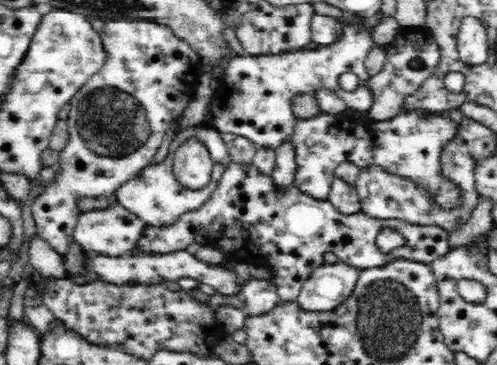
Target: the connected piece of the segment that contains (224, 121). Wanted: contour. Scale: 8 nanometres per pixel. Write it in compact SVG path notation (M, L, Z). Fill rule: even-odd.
M341 24L341 34L336 42L326 46L311 46L308 49L270 55L240 55L232 58L225 67L224 74L219 78L221 87L210 102L212 108L205 124L216 127L221 133L232 133L248 138L257 146L278 148L290 138L294 132L298 118L294 113L294 102L300 96L318 92L336 93L346 104L347 108L367 110L372 106L372 91L367 87L366 80L370 77L365 67L367 54L377 45L375 43L374 27L364 28L360 24ZM345 72L352 72L360 78L360 84L353 91L342 89L338 78Z

